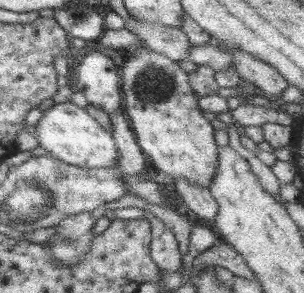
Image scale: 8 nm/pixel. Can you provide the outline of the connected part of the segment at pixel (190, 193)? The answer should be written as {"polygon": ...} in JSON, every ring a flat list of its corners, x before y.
{"polygon":[[184,178,171,180,174,189,182,198,185,209,189,215,198,222,212,227,213,220,218,211,217,201,211,196,210,190,193,184]]}

